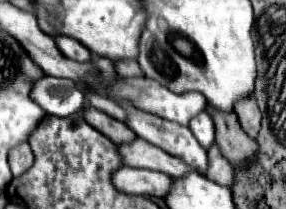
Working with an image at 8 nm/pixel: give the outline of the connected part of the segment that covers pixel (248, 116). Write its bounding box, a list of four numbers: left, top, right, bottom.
[235,97,261,139]

